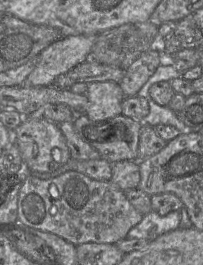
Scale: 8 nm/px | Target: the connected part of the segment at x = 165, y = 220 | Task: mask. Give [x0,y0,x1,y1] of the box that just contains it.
[126,210,179,241]

